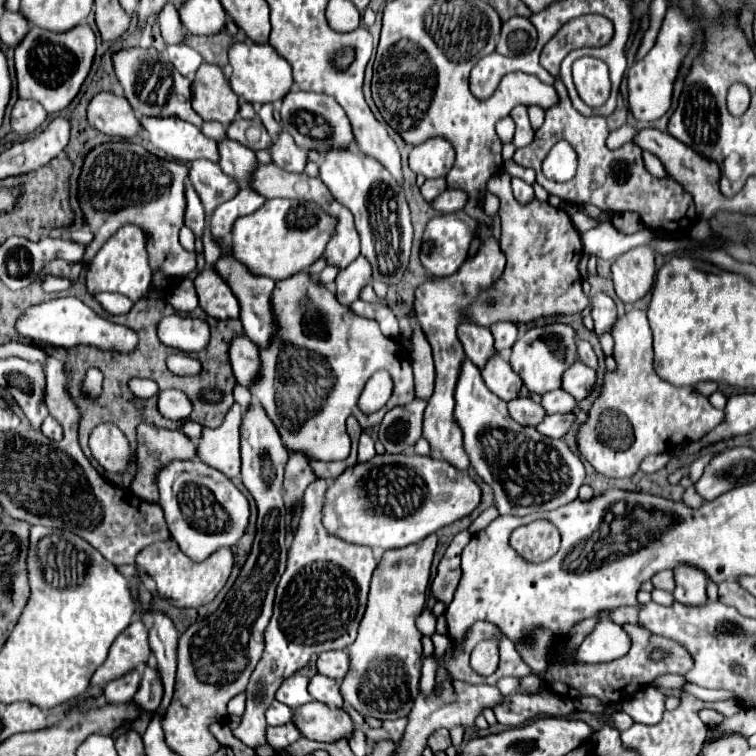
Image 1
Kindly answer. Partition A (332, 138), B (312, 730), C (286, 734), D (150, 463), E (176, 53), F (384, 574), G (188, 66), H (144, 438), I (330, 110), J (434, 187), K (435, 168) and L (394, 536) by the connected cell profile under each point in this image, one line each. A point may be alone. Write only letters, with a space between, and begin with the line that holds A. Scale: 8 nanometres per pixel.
A I
B
C
D H
E G
F
J
K
L

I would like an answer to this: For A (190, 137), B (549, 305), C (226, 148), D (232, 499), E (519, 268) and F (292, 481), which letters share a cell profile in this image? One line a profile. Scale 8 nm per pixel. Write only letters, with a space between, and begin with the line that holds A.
A
B E
C
D
F

